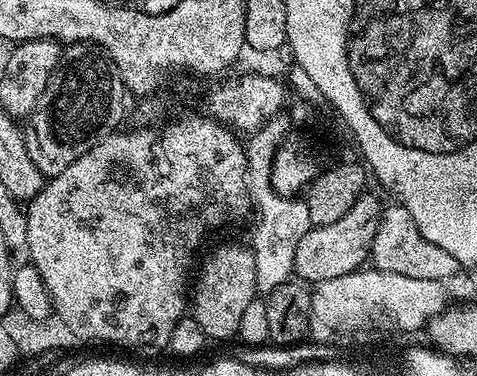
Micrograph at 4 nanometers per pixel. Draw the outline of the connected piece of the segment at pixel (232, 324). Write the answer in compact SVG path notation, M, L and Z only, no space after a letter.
M224 244L201 268L199 265L198 275L194 280L194 291L190 296L190 314L198 322L198 326L202 326L209 341L233 339L241 325L246 306L257 299L257 296L255 254L251 247Z

